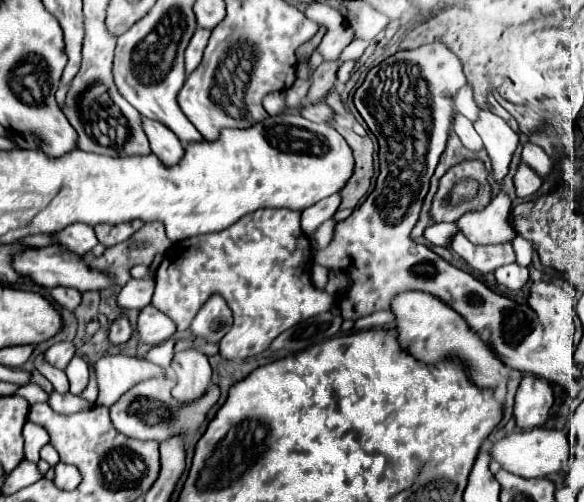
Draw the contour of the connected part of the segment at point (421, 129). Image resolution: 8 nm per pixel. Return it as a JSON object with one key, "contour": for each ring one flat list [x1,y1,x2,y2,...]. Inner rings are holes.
{"contour":[[427,43,417,49,397,51,395,55,387,57,383,63,379,63,367,73,363,85,355,91,353,103,359,115,363,117,363,121,367,123,367,127,371,129,371,133,379,141,381,173,377,177,377,185,373,193,345,221,339,221,335,225,333,241,325,249,315,251,315,263,331,267,335,271,345,271,349,275,351,289,339,301,343,319,357,321,359,317,367,317,375,311,387,311,391,307,391,301,403,291,431,293,439,297,443,303,447,303,451,309,455,309,467,321,467,325,493,347,497,357,507,367,525,373,537,373,537,375,541,373,543,377,549,375,549,379,553,379,553,375,547,371,549,361,545,363,545,359,539,359,543,327,537,321,537,315,525,303,515,303,503,295,493,293,485,283,481,283,473,275,443,261,427,245,417,245,409,239,409,233,417,223,421,203,429,191,429,179,433,177,439,157,445,151,445,143,455,115,455,107,453,107,455,93,465,83,467,79,463,73,461,59,443,43]]}

